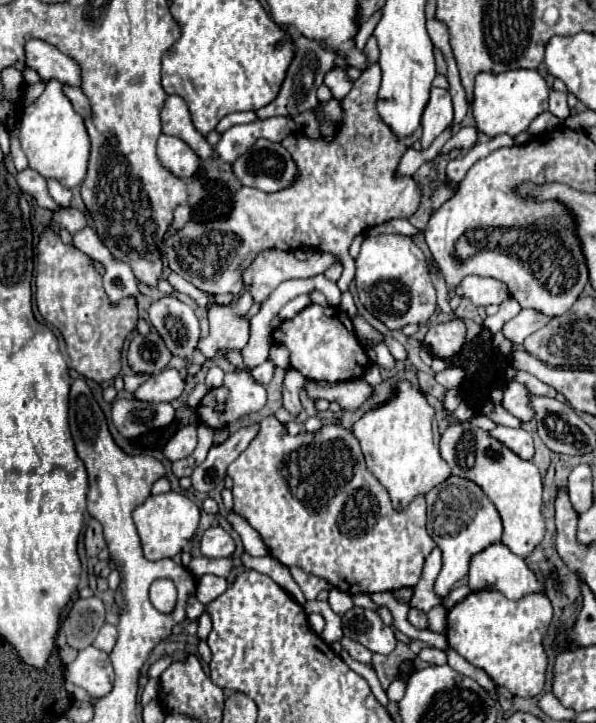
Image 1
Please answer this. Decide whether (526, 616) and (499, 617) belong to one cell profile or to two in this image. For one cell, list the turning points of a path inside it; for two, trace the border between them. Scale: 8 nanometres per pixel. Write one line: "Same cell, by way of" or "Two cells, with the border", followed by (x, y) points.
Same cell, by way of (519, 620)

